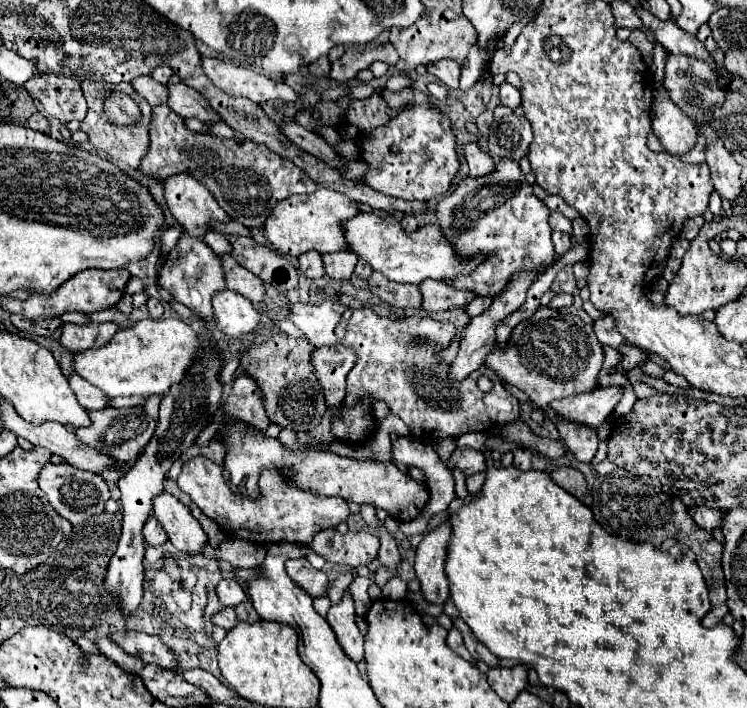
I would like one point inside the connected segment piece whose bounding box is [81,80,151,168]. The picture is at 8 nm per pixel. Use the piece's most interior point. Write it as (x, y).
(125, 146)

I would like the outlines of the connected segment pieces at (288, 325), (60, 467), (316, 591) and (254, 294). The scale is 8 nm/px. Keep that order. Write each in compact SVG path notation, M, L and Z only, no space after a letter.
M288 319L277 320L277 324L275 324L275 326L294 338L306 338L306 336L293 324L293 322Z
M47 464L39 474L39 488L45 492L47 500L71 524L81 524L93 514L101 514L105 502L109 500L109 488L101 476L95 476L91 472L71 468L71 464Z
M295 558L287 560L285 564L287 574L293 578L295 584L299 584L305 592L309 592L313 598L315 596L325 596L329 580L323 570L315 570L307 558Z
M229 254L219 256L223 260L223 272L225 272L225 286L229 290L235 290L239 294L243 294L245 298L249 298L253 304L259 304L265 296L265 288L263 282L251 274L247 268L243 268L241 264L237 264Z

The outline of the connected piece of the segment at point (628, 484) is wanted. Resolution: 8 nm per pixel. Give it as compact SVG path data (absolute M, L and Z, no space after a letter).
M617 468L611 474L595 478L591 486L591 496L593 496L593 506L591 506L593 516L607 532L629 538L633 542L651 542L655 546L659 546L665 538L673 538L677 542L687 544L697 556L697 564L703 572L711 598L711 610L705 614L703 626L713 628L723 620L723 616L729 612L725 604L725 580L721 568L723 546L711 536L711 532L695 524L687 506L679 500L679 496L671 492L671 488L667 488L655 478L635 476L627 470Z

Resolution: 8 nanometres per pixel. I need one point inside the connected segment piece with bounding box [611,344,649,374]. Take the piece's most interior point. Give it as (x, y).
(632, 357)

